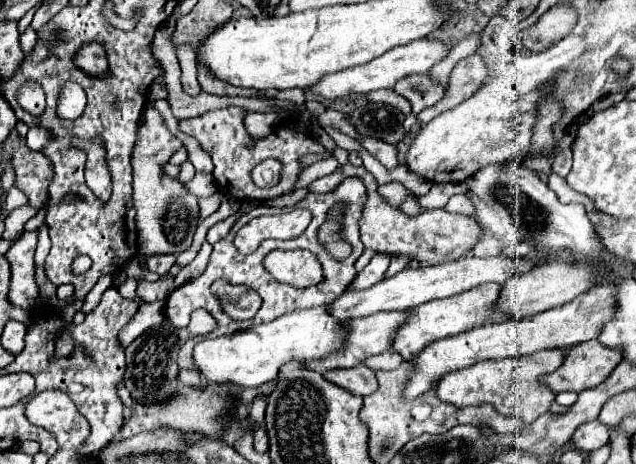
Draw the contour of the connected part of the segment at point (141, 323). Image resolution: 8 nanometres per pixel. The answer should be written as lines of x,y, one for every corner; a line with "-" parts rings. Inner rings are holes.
164,300
140,306
138,312
132,316
132,320
118,334
122,346
128,346
132,340
136,340
138,336
142,336
152,326
162,324
162,320
164,320

